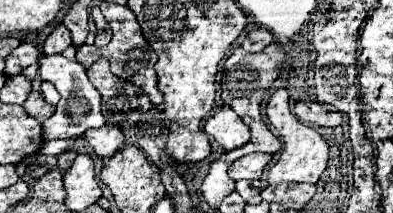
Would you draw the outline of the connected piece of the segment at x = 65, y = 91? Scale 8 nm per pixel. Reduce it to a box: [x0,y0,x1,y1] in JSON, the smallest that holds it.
[40,55,106,139]

